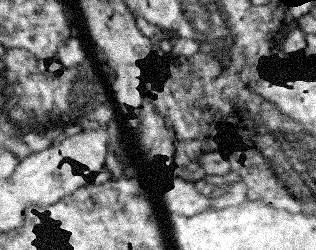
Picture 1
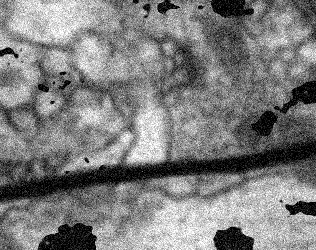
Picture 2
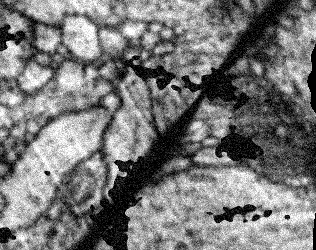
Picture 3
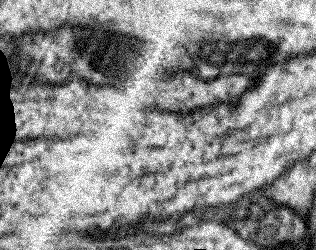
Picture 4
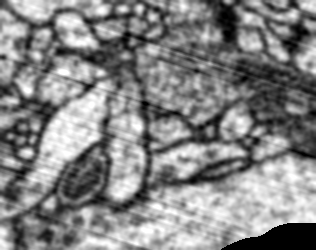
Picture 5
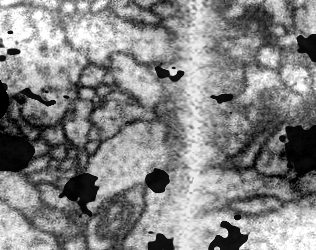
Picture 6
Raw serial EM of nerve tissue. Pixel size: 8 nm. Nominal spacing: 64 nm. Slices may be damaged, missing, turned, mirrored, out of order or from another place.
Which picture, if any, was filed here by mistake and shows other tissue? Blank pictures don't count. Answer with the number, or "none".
4

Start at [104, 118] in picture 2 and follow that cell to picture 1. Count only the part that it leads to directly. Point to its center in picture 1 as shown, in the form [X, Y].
[91, 92]

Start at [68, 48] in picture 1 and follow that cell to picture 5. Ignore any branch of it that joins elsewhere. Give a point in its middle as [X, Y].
[28, 80]

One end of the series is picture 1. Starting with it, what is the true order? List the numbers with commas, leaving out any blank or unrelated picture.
1, 2, 3, 5, 6

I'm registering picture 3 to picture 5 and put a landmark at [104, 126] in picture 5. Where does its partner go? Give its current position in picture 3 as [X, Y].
[105, 140]

